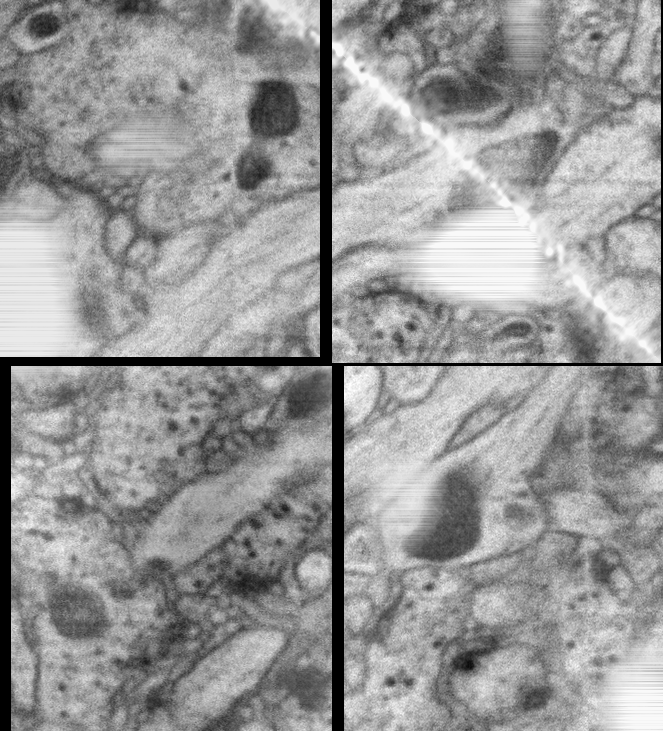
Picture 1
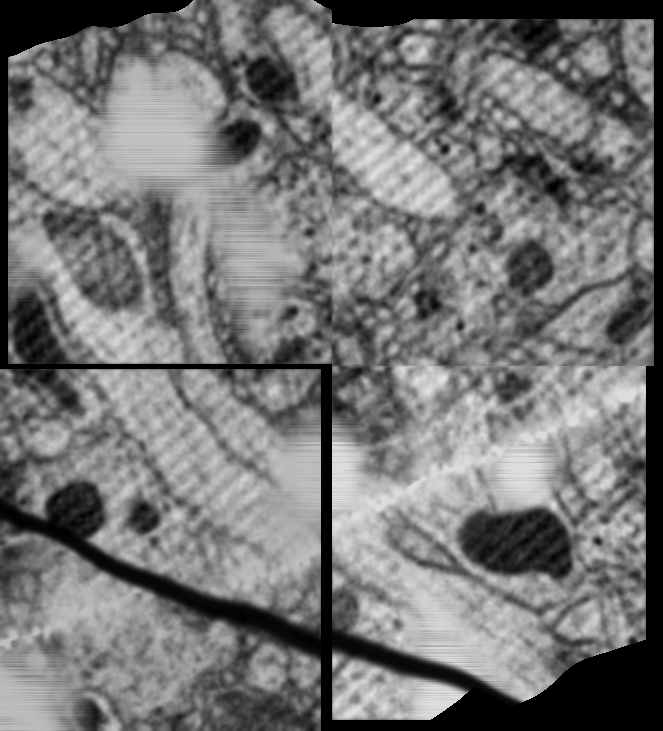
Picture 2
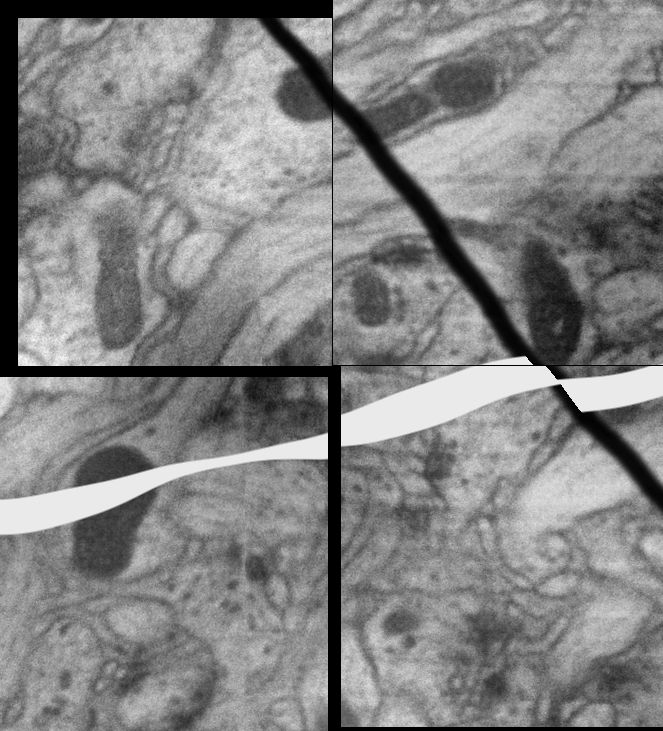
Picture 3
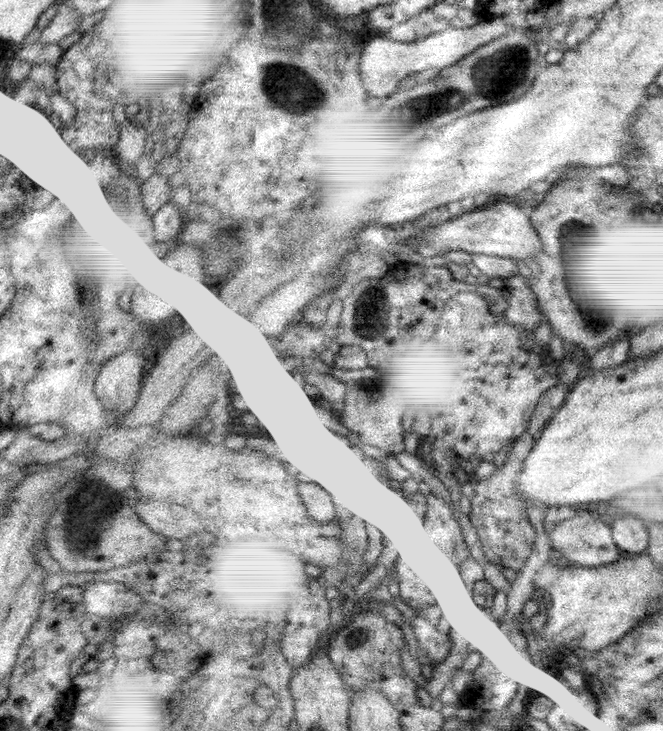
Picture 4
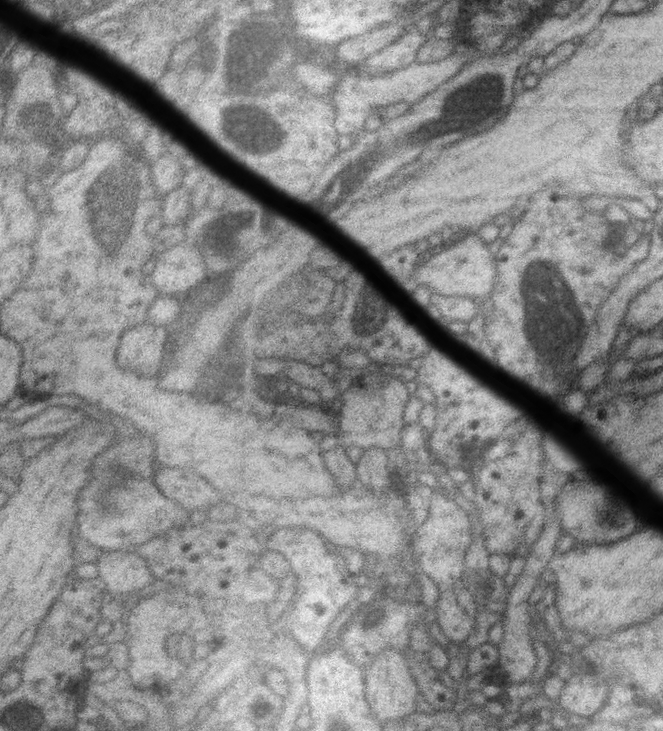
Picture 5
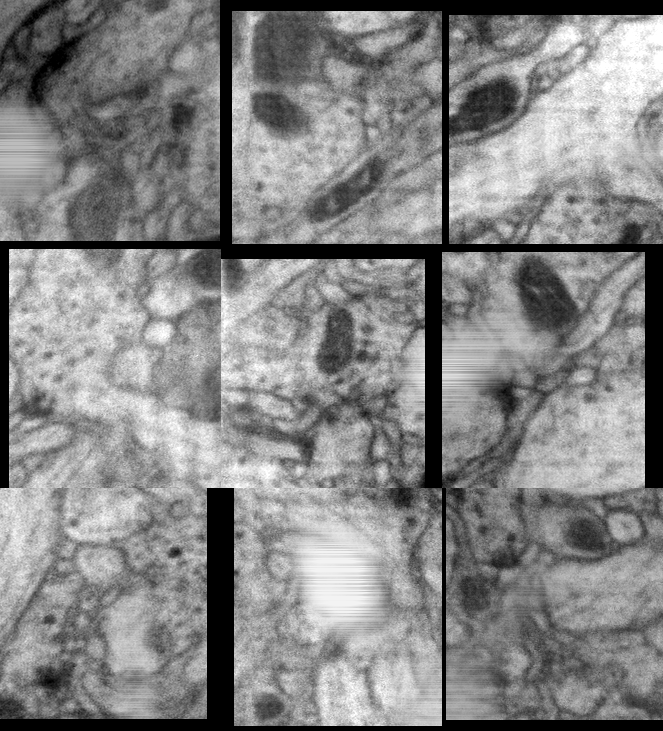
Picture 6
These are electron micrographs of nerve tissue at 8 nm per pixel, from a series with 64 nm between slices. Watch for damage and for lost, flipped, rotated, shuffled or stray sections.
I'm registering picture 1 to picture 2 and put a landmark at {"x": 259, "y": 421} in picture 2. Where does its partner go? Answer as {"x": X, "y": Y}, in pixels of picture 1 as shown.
{"x": 303, "y": 305}

